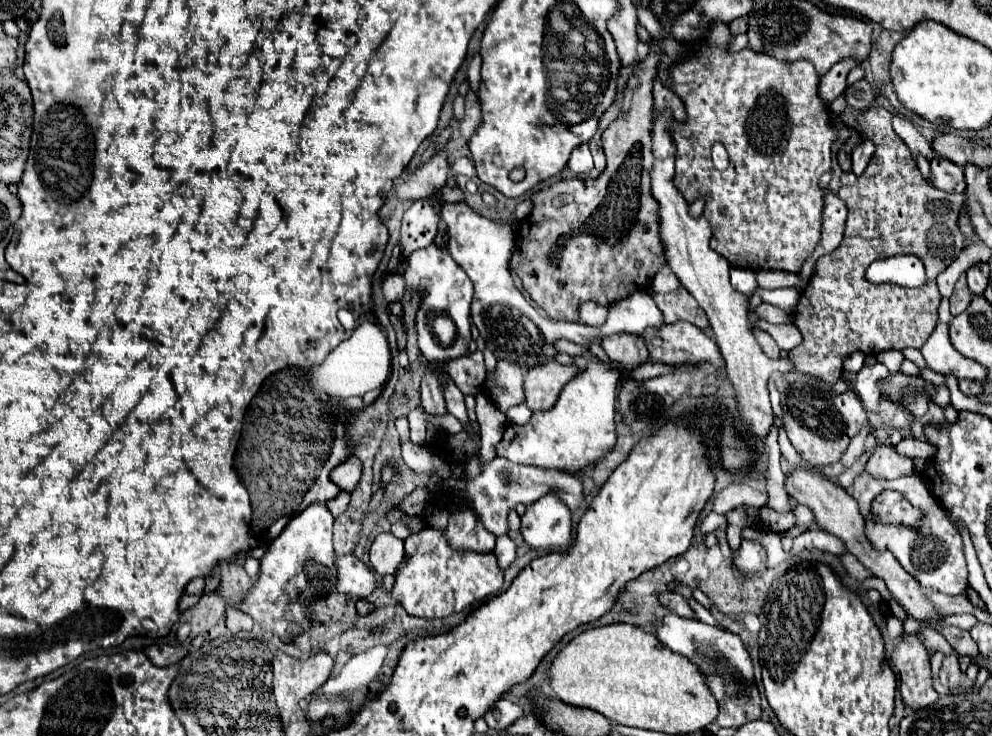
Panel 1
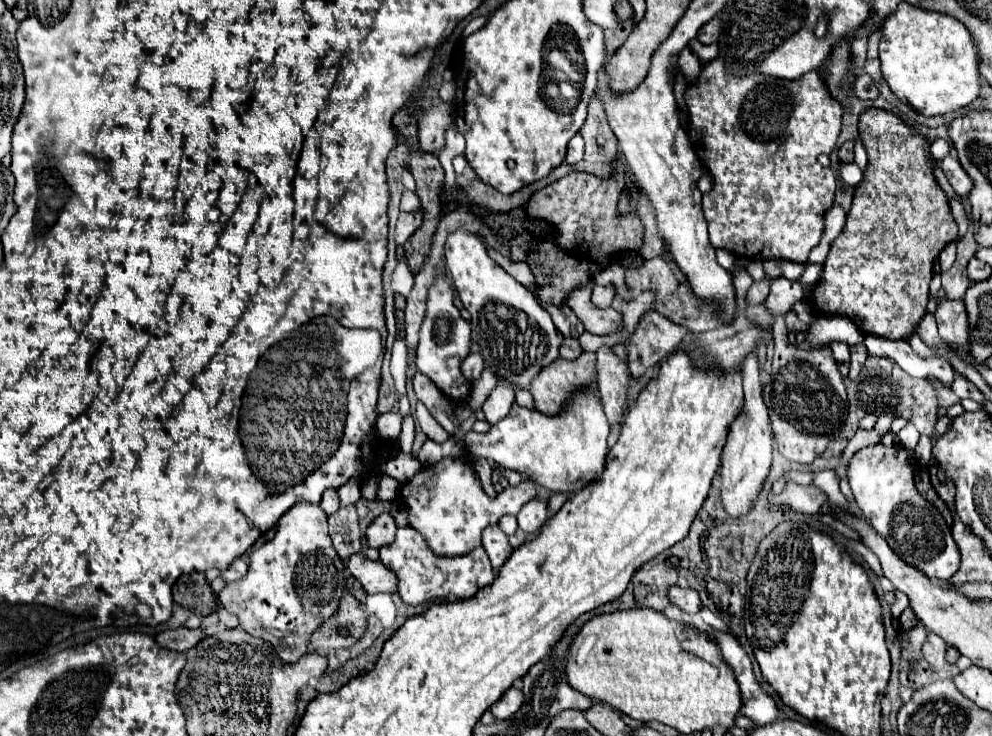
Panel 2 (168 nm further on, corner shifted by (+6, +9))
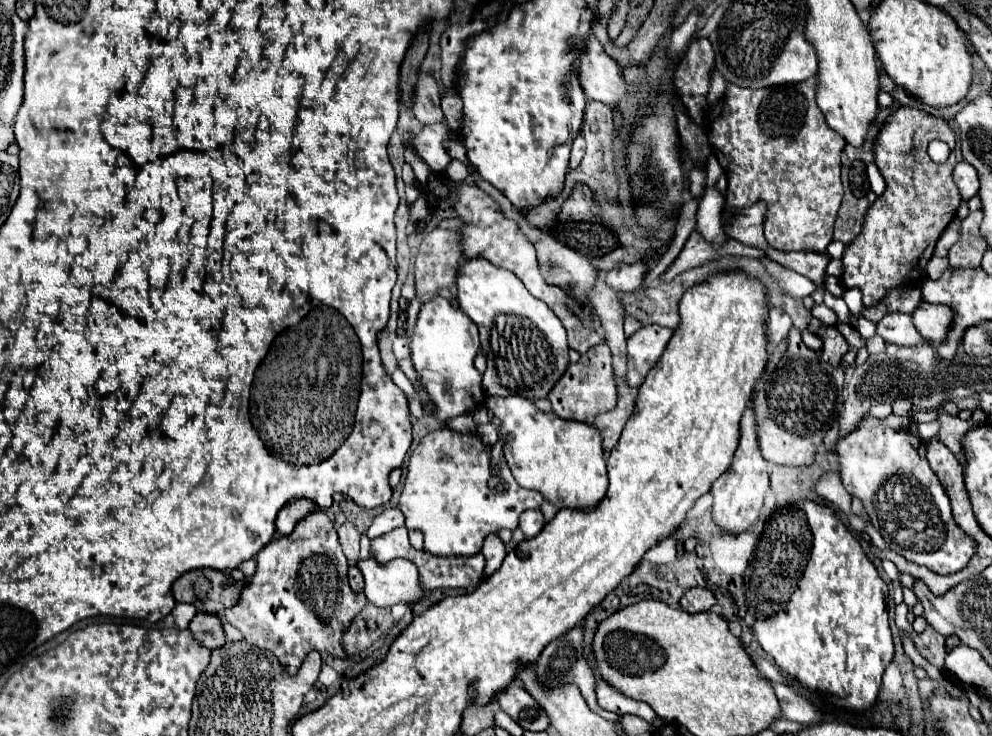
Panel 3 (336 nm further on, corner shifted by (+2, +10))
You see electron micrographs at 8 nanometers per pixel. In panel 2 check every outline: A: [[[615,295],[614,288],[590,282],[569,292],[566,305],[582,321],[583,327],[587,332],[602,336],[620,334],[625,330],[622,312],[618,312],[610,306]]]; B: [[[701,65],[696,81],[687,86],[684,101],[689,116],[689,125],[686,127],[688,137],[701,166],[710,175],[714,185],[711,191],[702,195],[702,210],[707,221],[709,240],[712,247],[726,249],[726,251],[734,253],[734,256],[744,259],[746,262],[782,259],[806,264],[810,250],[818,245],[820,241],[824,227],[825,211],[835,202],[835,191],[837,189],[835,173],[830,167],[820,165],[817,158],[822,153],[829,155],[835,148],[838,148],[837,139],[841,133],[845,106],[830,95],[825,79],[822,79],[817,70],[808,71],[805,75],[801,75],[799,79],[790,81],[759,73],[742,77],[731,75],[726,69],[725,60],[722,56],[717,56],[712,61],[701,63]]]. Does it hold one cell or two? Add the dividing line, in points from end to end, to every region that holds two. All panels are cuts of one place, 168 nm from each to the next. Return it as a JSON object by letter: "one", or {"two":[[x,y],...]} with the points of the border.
{"A":{"two":[[595,284],[591,288],[591,302],[600,308],[610,307]]},"B":"one"}

